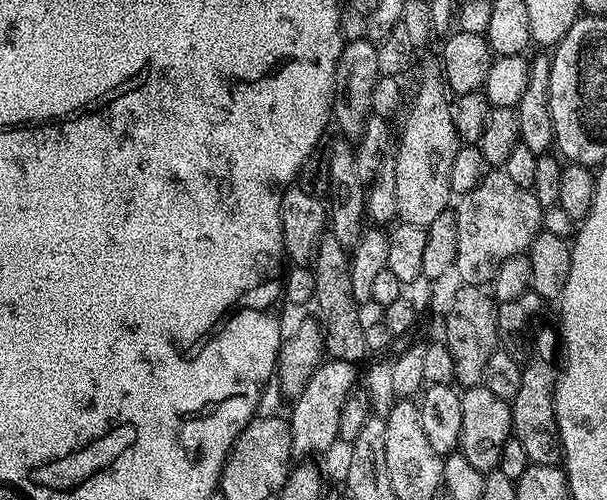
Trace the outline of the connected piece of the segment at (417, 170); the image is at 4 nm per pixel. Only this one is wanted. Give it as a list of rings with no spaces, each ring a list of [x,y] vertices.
[[[438,76],[424,79],[414,94],[414,103],[402,126],[402,139],[399,142],[397,139],[396,153],[392,158],[397,217],[401,221],[428,227],[440,212],[448,209],[452,202],[452,160],[456,160],[459,145],[452,98],[445,81]]]

